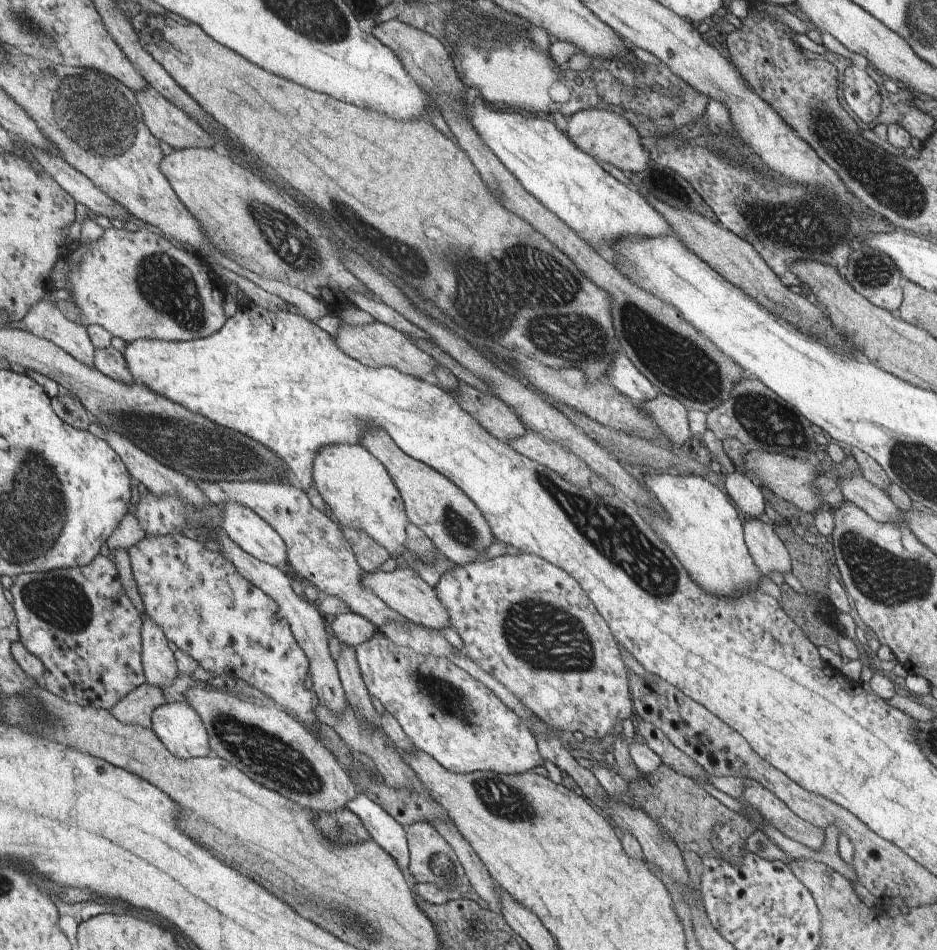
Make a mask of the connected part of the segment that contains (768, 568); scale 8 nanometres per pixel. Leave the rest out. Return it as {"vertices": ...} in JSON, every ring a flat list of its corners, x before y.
{"vertices":[[747,518,744,528,745,544,763,575,769,576,775,571,785,576,793,572,792,560,782,540,776,535,774,524,759,518]]}

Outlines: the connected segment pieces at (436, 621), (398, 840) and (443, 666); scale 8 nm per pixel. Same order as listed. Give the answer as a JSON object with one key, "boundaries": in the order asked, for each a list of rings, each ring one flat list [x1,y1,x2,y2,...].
{"boundaries":[[[403,567,393,572,370,572,364,573,364,588,370,588,390,609,397,611,405,619,415,624,424,626,428,629,440,631,445,627,452,627,453,621,450,620,449,612,442,605,440,598,437,596,435,589,430,587,420,576,416,570]],[[359,790,353,802,346,804,346,809,361,817,371,839,390,854,402,870,409,868,409,846,403,826]],[[379,630,370,640,362,642,362,644,356,647,356,660,358,660,360,674,368,692,378,698,382,706,396,718,398,724,400,724,402,730,406,733,406,736,408,736,412,744,414,744,414,747,418,750,422,750,422,752,426,752,428,756,433,756,434,760,438,761,438,764,449,769,450,772,464,772,464,774,466,774,466,772,474,772,474,770,476,770,493,771,506,775,518,775,532,771,533,768,542,766,545,763,544,758,540,754,540,750,537,748,536,739,526,722,522,721,512,709,506,708,500,698,490,692,481,681,474,680,474,677,470,676,470,673,467,673,465,669,458,668,458,665,454,664,453,661,446,660,446,658,442,657,434,657,433,655,423,655,410,647,393,644,393,642,390,641,388,637,385,637]]]}

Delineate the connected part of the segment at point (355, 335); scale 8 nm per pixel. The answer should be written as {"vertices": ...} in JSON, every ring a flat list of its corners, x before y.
{"vertices":[[342,321,333,339,346,354,360,361,361,364,372,366,372,368,388,366,406,375,417,377,419,380,423,380,426,374,434,372,437,365,437,361,429,353,418,348,408,336,382,322,353,326]]}

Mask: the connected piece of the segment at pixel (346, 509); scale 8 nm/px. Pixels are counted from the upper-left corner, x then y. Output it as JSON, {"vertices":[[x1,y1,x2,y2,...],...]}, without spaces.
{"vertices":[[350,444,322,448,314,463,313,484,337,525,362,530,392,556,404,554,409,520,403,500,388,470,366,448]]}

